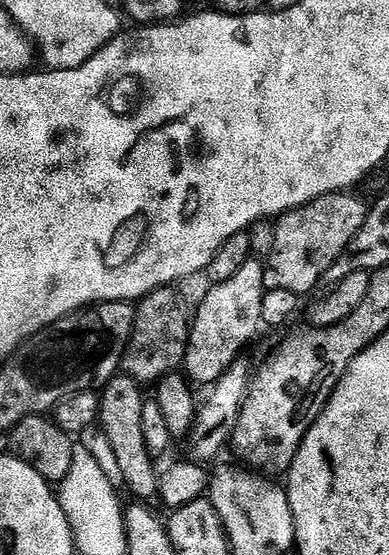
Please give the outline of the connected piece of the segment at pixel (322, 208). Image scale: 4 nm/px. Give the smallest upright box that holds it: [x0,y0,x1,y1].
[264,192,369,298]

